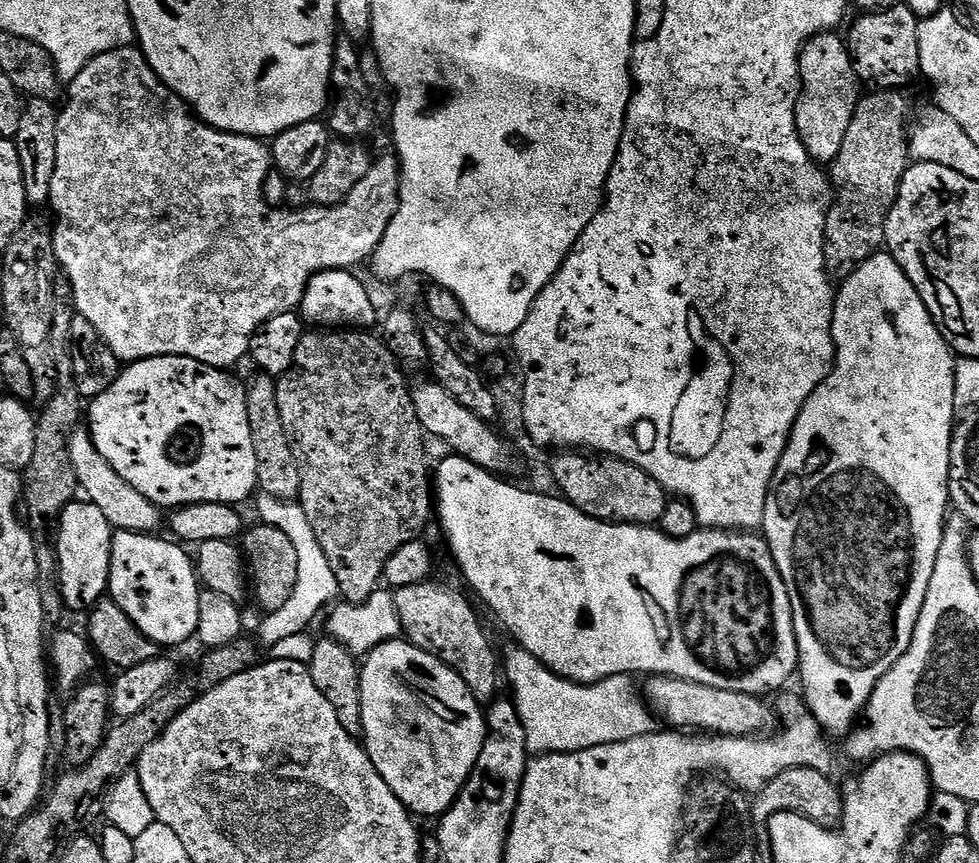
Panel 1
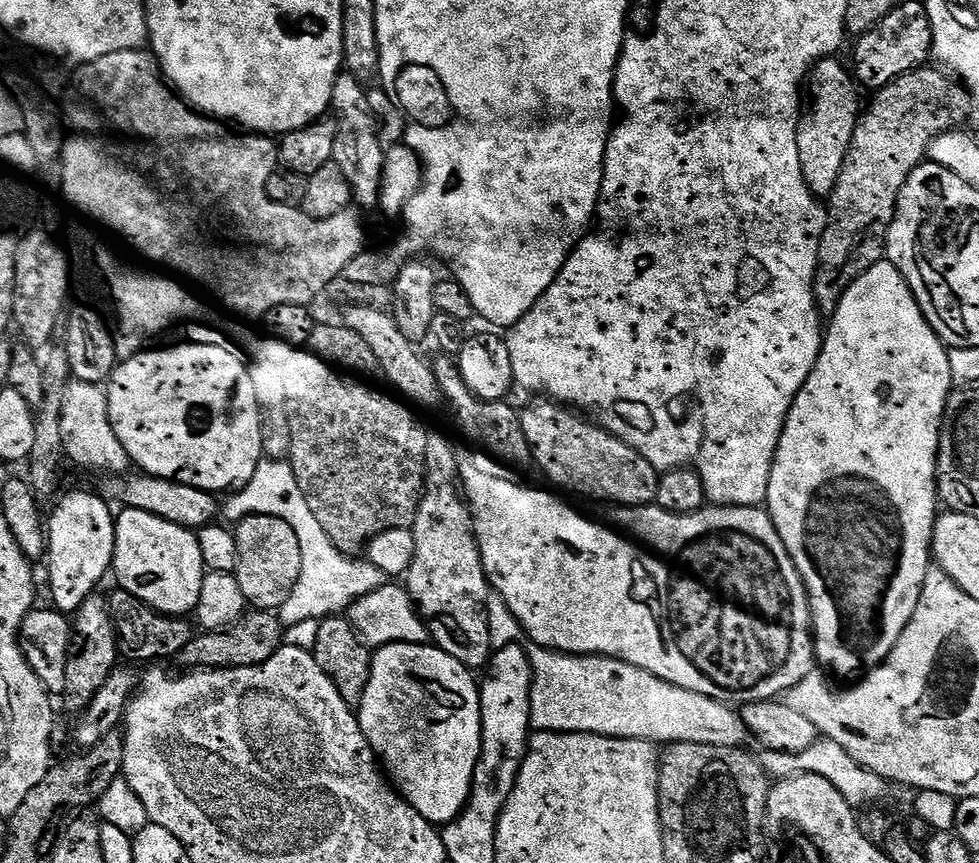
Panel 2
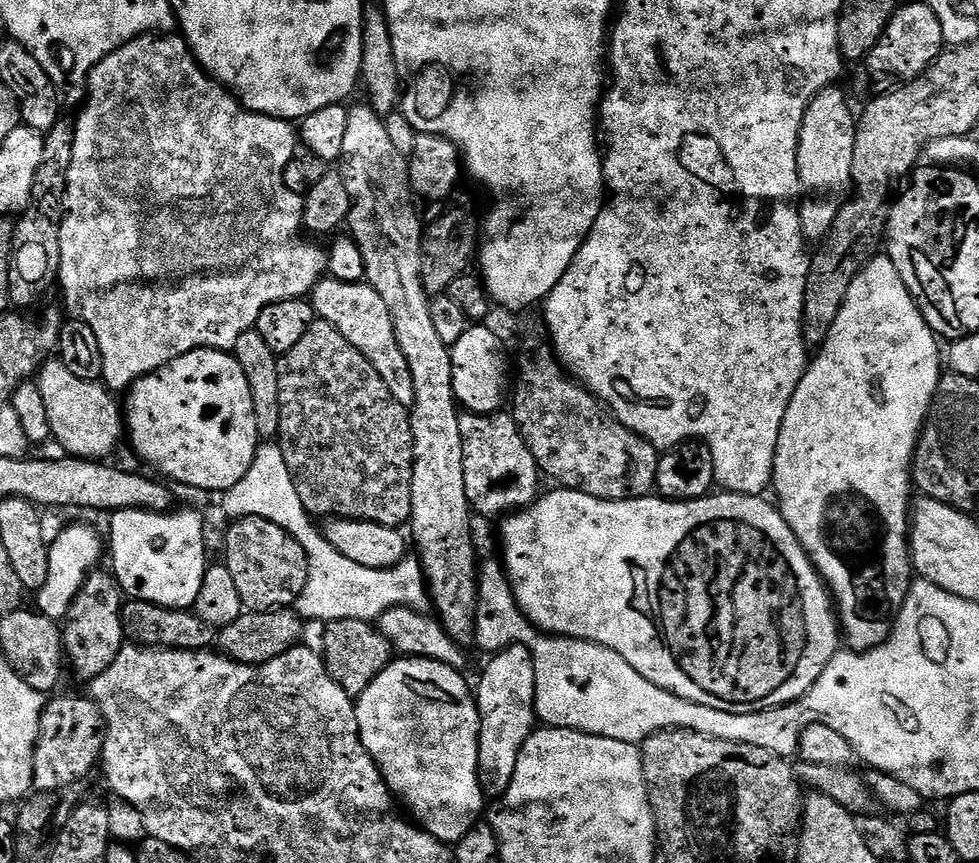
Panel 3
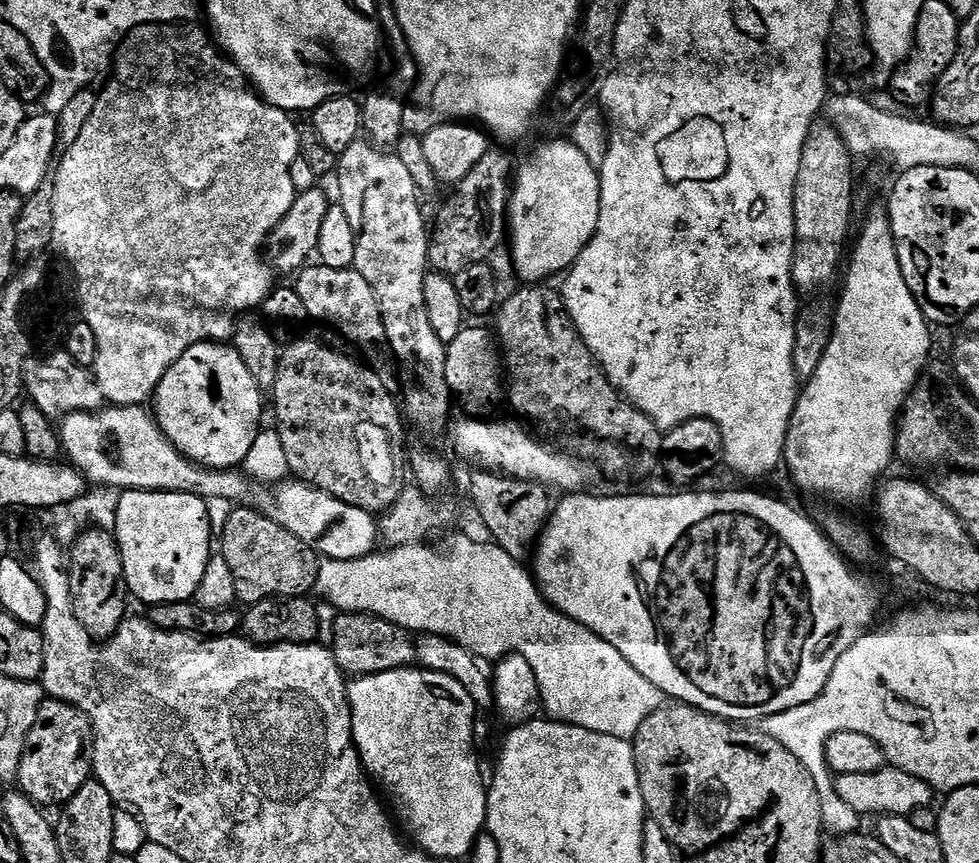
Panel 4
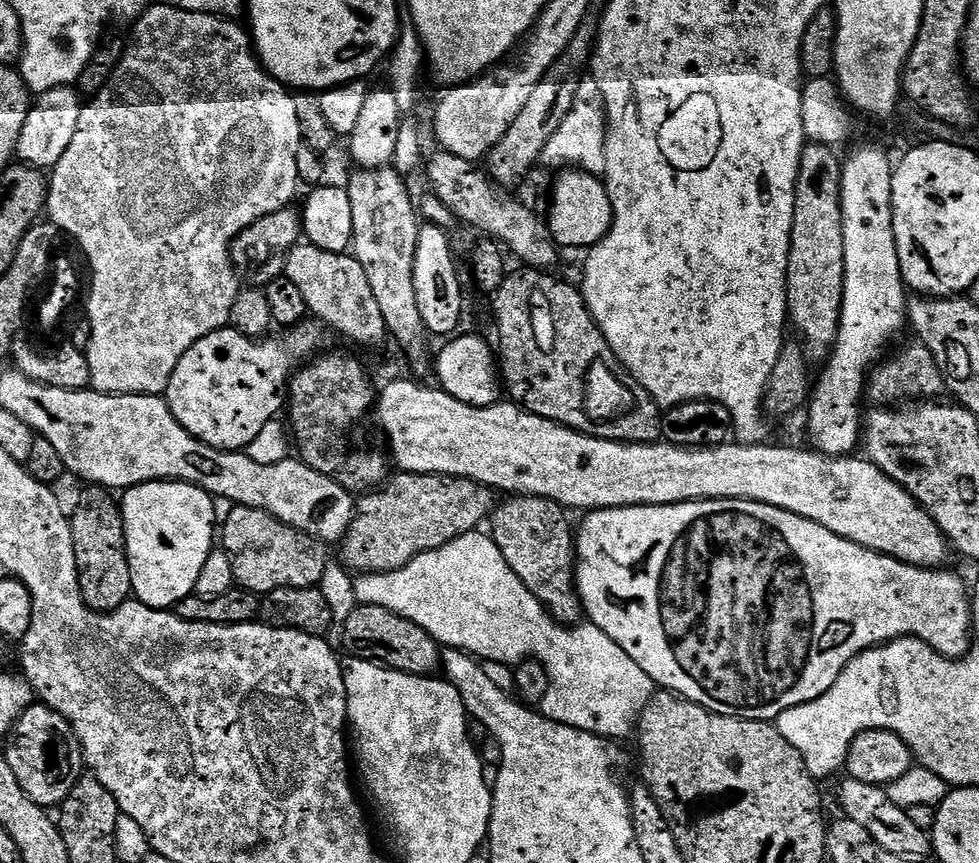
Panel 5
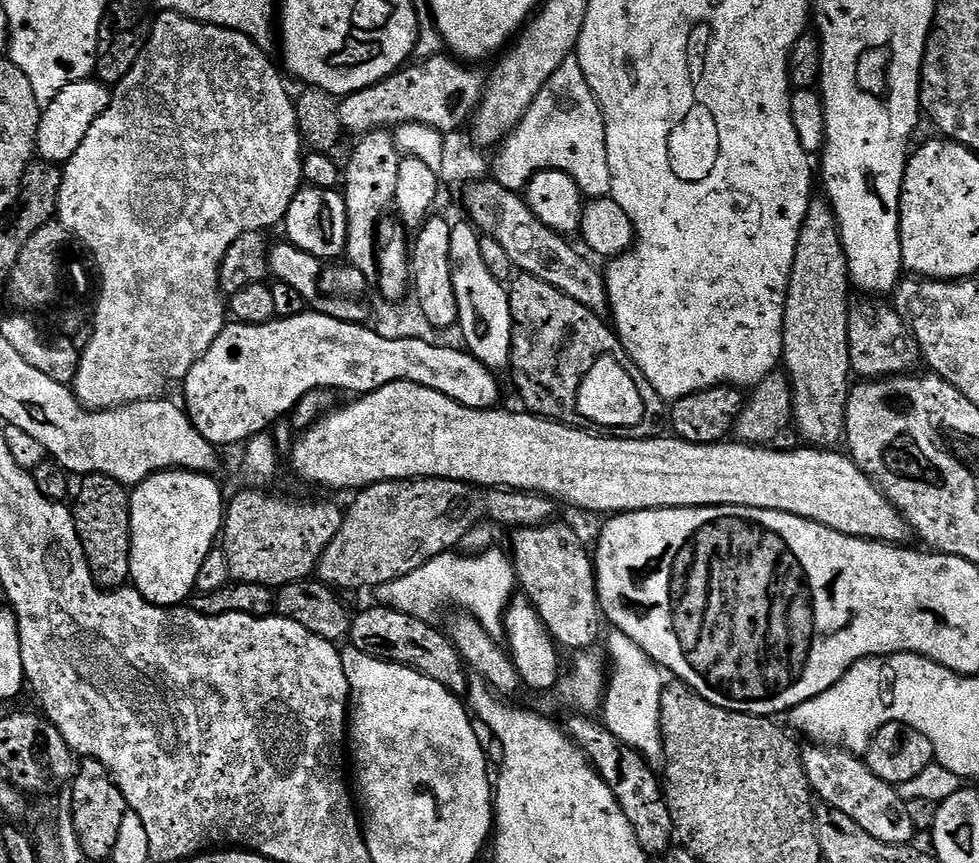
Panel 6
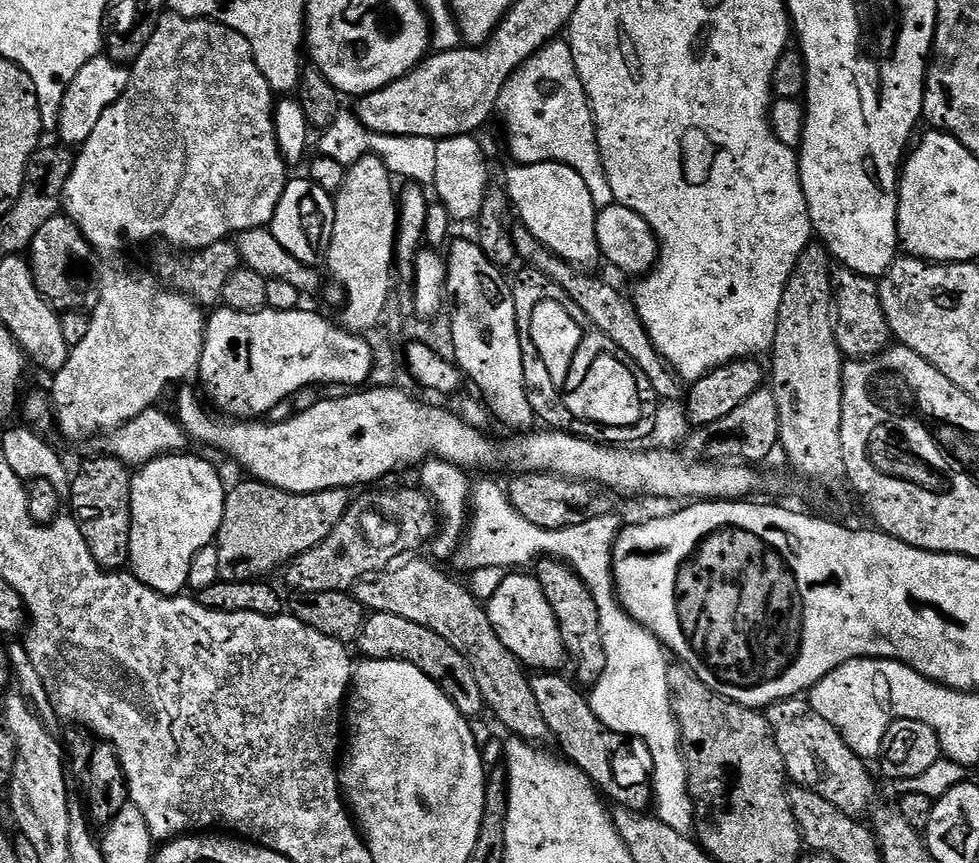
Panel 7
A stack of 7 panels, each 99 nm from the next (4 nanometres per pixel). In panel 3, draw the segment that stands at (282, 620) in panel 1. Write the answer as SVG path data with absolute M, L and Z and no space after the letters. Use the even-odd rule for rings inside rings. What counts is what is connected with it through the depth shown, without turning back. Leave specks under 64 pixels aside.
M272 442L261 443L256 457L242 482L229 492L223 493L224 512L232 520L243 516L266 518L282 526L306 550L308 577L302 594L296 599L295 610L304 620L355 620L379 621L381 614L391 608L415 608L417 612L428 612L430 597L424 571L416 558L405 558L393 568L371 568L358 566L350 558L342 558L330 542L324 540L323 531L315 528L313 517L309 516L298 498L298 490L292 481L286 458L279 446Z

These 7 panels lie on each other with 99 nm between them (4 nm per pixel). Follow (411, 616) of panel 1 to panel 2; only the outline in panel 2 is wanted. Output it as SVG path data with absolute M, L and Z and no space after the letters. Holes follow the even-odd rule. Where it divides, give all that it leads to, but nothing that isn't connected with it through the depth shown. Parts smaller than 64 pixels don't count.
M429 435L426 442L426 454L424 455L424 491L420 497L420 509L416 511L416 517L410 529L412 541L414 542L414 554L412 555L412 565L408 567L406 573L406 587L408 589L408 597L415 605L416 611L419 613L425 627L428 628L428 635L431 643L435 647L440 648L450 658L454 658L462 664L464 668L469 670L483 669L489 663L490 657L493 655L494 649L490 642L490 622L488 621L488 598L490 595L490 585L487 577L484 575L484 567L480 565L480 558L474 543L474 537L470 529L470 517L466 511L465 505L462 503L462 496L456 493L456 452L452 449L452 444L444 436Z

